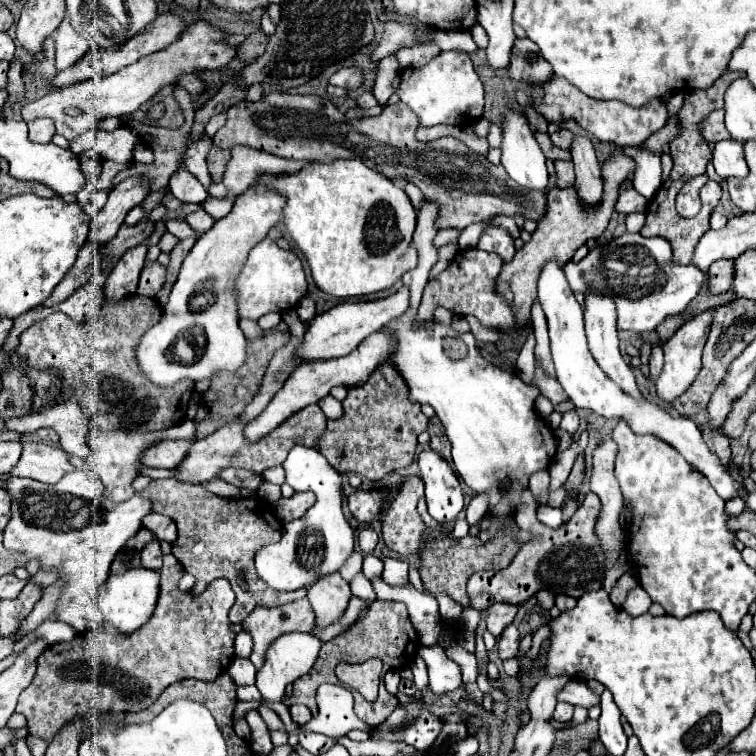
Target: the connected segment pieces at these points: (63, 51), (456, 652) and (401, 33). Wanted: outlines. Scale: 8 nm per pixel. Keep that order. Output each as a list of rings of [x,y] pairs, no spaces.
[[[64,19],[58,29],[56,29],[56,37],[54,37],[54,49],[56,49],[56,67],[58,69],[66,69],[70,65],[74,65],[82,55],[88,53],[88,49],[92,49],[92,41],[82,37],[68,19]]]
[[[452,645],[452,647],[446,649],[446,655],[460,665],[464,683],[476,681],[476,657],[474,657],[474,653],[468,653],[468,651],[466,651],[464,647],[460,647],[460,645]]]
[[[396,21],[386,23],[384,39],[376,47],[376,51],[372,53],[372,62],[378,64],[384,57],[390,55],[392,51],[396,51],[402,45],[412,47],[414,45],[414,31],[416,29],[424,29],[424,27],[420,27],[420,25],[408,25],[408,23],[396,23]]]

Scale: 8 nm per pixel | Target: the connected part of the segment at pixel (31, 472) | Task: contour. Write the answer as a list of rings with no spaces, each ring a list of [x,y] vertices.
[[[22,443],[22,455],[18,465],[10,471],[14,477],[28,477],[40,483],[56,483],[74,467],[70,465],[70,455],[60,447],[48,443]]]

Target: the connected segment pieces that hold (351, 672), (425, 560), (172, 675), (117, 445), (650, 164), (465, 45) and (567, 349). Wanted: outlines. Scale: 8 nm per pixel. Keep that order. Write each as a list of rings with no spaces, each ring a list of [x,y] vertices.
[[[368,659],[362,665],[340,663],[336,667],[336,675],[338,675],[340,683],[348,689],[356,689],[364,699],[376,699],[380,671],[382,671],[380,659]]]
[[[440,523],[436,529],[424,531],[424,551],[420,551],[420,565],[418,565],[420,579],[430,595],[444,591],[452,601],[460,603],[462,607],[468,607],[470,599],[466,595],[466,581],[470,579],[470,575],[476,571],[508,567],[518,549],[520,545],[516,543],[516,539],[504,539],[504,535],[490,543],[482,543],[478,537],[472,535],[452,541],[452,529],[446,523]]]
[[[164,555],[164,565],[160,569],[160,599],[156,605],[154,617],[140,627],[136,633],[128,637],[120,637],[120,631],[110,623],[96,627],[94,631],[78,633],[78,637],[70,643],[56,643],[46,649],[38,657],[38,669],[32,683],[20,693],[20,701],[16,713],[22,713],[28,719],[30,735],[44,739],[50,743],[54,735],[68,725],[76,715],[88,713],[134,713],[142,711],[152,705],[160,693],[182,679],[200,679],[200,681],[214,681],[234,659],[234,637],[228,611],[234,605],[234,591],[226,579],[212,581],[204,593],[196,595],[186,591],[186,601],[180,593],[168,591],[168,587],[178,587],[184,569],[174,559],[174,555]]]
[[[186,419],[184,422],[177,424],[176,427],[170,427],[168,431],[158,431],[152,435],[136,435],[136,433],[128,433],[128,431],[110,431],[110,433],[102,433],[98,431],[98,427],[90,427],[86,441],[90,447],[90,455],[88,461],[92,465],[92,469],[98,473],[98,477],[104,483],[104,491],[106,497],[110,497],[116,503],[124,503],[128,501],[136,491],[130,487],[132,481],[136,479],[136,469],[140,467],[140,455],[142,451],[146,451],[152,443],[156,443],[158,439],[196,439],[196,425],[192,420]]]
[[[618,147],[618,149],[624,151],[624,155],[632,157],[632,161],[636,163],[634,177],[632,177],[634,189],[646,199],[652,199],[652,195],[662,185],[660,155],[652,151],[644,151],[644,147]]]
[[[436,31],[432,41],[424,41],[424,43],[436,43],[442,51],[448,49],[458,49],[458,51],[466,51],[472,53],[478,49],[478,45],[474,43],[470,31]]]
[[[556,261],[546,263],[546,267],[540,275],[538,299],[540,299],[540,305],[542,305],[542,309],[546,313],[546,319],[548,319],[552,359],[554,359],[554,365],[556,365],[558,381],[564,387],[570,401],[574,403],[574,407],[576,409],[590,409],[590,411],[606,417],[606,419],[624,421],[624,423],[628,423],[628,427],[632,427],[632,431],[636,435],[646,435],[648,433],[648,435],[656,435],[658,439],[664,439],[664,443],[674,447],[688,463],[696,465],[700,469],[700,473],[704,473],[708,477],[710,485],[716,489],[716,493],[724,501],[732,499],[732,495],[734,495],[732,475],[722,467],[720,459],[708,451],[708,447],[702,439],[702,433],[692,419],[672,417],[662,407],[658,407],[656,403],[642,401],[642,399],[632,399],[616,383],[612,383],[612,379],[608,379],[608,375],[598,367],[598,363],[594,361],[594,357],[588,349],[588,343],[586,343],[582,307],[576,301],[574,293],[570,291],[568,281],[564,277],[564,271]]]

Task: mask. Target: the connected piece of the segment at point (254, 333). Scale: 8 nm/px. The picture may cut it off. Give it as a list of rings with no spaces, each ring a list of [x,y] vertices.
[[[240,319],[240,329],[244,331],[246,339],[250,339],[250,341],[262,337],[262,329],[254,319]]]

